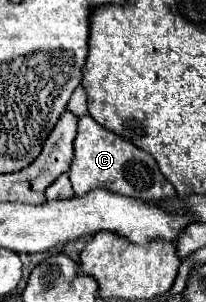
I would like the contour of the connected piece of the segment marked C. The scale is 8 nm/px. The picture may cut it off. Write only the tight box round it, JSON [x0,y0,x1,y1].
[69,114,175,202]

